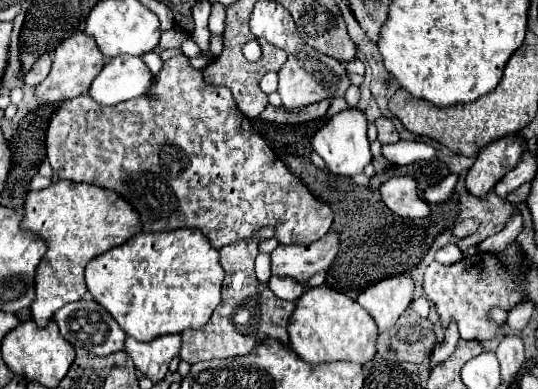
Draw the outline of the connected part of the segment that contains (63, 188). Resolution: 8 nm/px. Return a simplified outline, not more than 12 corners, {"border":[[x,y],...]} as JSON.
{"border":[[67,180],[27,194],[21,228],[47,252],[31,316],[83,298],[89,260],[141,232],[111,190]]}

